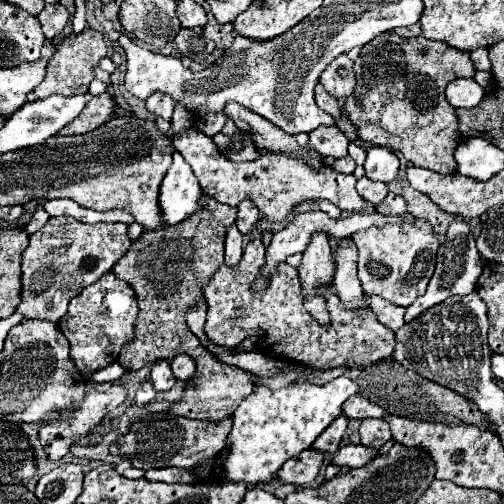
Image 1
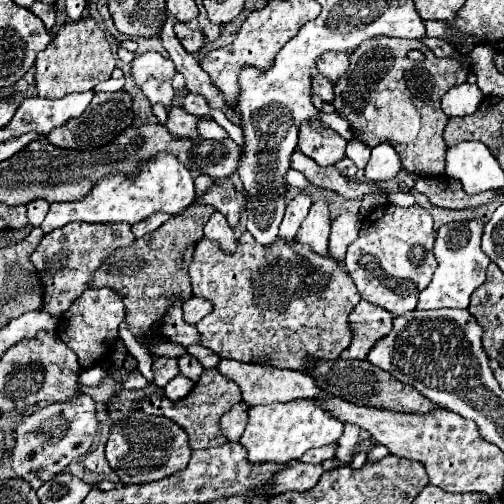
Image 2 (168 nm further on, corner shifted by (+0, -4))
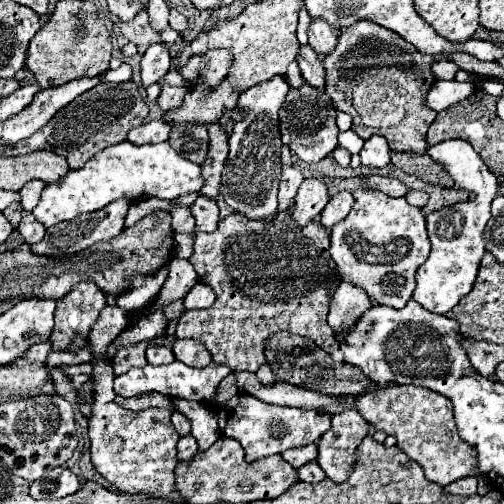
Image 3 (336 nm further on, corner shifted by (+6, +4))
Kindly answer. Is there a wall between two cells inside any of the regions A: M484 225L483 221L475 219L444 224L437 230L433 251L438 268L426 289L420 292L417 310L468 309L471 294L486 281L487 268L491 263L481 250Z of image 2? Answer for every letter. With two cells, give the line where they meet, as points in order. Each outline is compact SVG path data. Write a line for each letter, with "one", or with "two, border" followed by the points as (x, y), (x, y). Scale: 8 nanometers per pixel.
A: one

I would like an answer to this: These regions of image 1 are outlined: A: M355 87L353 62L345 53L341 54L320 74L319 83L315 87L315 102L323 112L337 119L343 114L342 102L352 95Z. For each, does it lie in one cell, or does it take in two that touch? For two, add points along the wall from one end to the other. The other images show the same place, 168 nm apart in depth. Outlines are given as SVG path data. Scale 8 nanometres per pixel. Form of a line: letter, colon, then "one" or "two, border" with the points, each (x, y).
A: two, border (319, 83), (330, 93), (341, 102)

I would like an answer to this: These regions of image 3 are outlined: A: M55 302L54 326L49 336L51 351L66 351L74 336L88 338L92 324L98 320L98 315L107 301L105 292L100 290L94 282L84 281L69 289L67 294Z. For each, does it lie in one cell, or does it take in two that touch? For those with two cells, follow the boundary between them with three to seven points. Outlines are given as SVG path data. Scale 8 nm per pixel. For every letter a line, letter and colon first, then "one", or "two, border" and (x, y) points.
A: one

